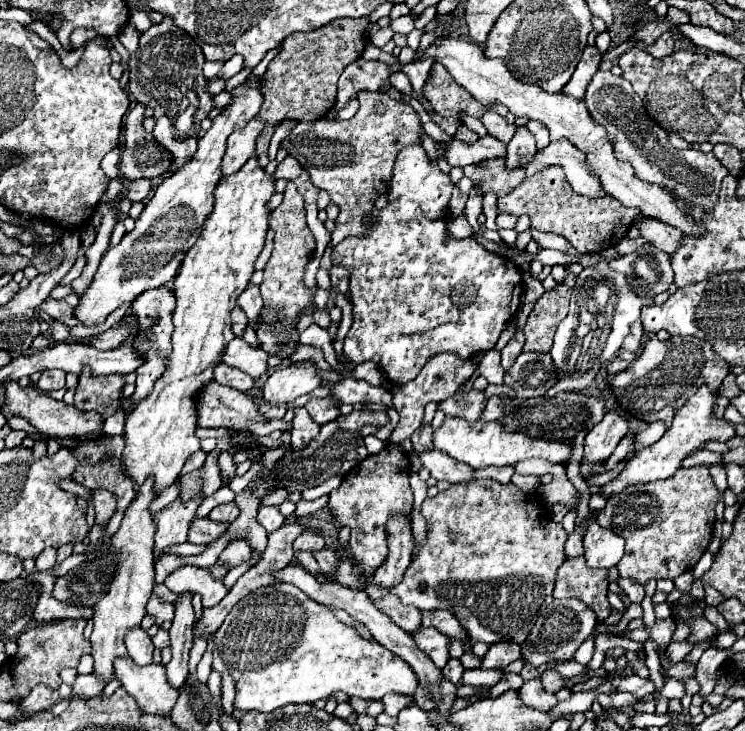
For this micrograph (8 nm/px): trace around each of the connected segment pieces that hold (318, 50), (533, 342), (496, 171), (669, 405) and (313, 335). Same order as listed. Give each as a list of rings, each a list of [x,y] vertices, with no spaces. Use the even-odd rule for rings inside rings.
[[[340,17],[324,25],[322,29],[310,31],[310,33],[292,33],[282,41],[282,53],[268,65],[268,71],[264,75],[262,83],[262,95],[264,103],[256,119],[266,121],[266,129],[260,133],[256,141],[256,155],[258,163],[266,167],[270,163],[268,159],[268,145],[270,137],[274,135],[274,125],[280,121],[316,121],[322,119],[336,101],[336,83],[340,73],[346,65],[360,59],[364,45],[366,45],[366,33],[368,33],[370,17],[352,19],[352,17]]]
[[[565,270],[565,279],[552,291],[546,291],[540,297],[528,315],[524,335],[524,351],[540,351],[546,353],[552,349],[552,337],[558,329],[558,323],[568,315],[568,301],[570,301],[575,285],[576,276]]]
[[[496,159],[496,161],[484,161],[478,165],[468,165],[462,169],[466,177],[474,179],[474,181],[482,181],[482,191],[494,191],[498,195],[506,195],[510,193],[516,185],[520,185],[526,177],[524,169],[514,169],[514,171],[506,171],[504,167],[504,159]]]
[[[650,335],[644,343],[642,355],[636,357],[626,371],[608,375],[606,381],[618,407],[626,415],[646,423],[662,421],[666,429],[670,429],[676,411],[692,397],[692,393],[696,393],[700,385],[708,385],[708,389],[716,393],[728,373],[728,363],[724,363],[722,357],[716,357],[708,341],[700,341],[696,337],[670,337],[668,341],[660,341]]]
[[[310,325],[302,335],[300,341],[304,345],[312,345],[322,349],[325,360],[330,364],[334,371],[338,372],[342,378],[352,377],[352,371],[346,370],[342,364],[336,359],[335,350],[332,349],[332,341],[330,341],[330,333],[318,325]]]

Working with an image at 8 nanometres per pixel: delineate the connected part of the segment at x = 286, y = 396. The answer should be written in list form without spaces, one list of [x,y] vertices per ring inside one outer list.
[[[314,365],[302,367],[286,367],[274,371],[264,383],[264,401],[278,405],[278,403],[292,403],[300,395],[308,395],[316,387],[320,387],[322,379],[318,377]]]

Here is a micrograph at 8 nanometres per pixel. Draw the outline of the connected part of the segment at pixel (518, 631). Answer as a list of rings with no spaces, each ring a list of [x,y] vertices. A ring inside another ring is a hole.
[[[492,479],[462,481],[448,491],[428,497],[422,503],[422,517],[426,519],[426,539],[420,549],[414,551],[412,563],[406,569],[400,585],[390,591],[398,595],[404,605],[414,605],[422,611],[446,609],[468,631],[472,641],[484,641],[488,645],[498,641],[524,643],[536,617],[552,603],[554,577],[558,567],[566,561],[564,543],[566,531],[562,523],[548,519],[546,509],[540,503],[532,503],[522,489],[514,483],[502,485]]]

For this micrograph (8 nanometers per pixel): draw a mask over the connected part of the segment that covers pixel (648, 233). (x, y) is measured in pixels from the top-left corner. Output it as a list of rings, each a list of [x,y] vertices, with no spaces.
[[[642,219],[636,225],[642,233],[644,239],[648,239],[656,249],[668,253],[672,257],[672,253],[676,253],[676,249],[680,249],[680,241],[684,237],[680,237],[680,231],[676,227],[664,225],[662,221],[652,221],[652,219]]]

